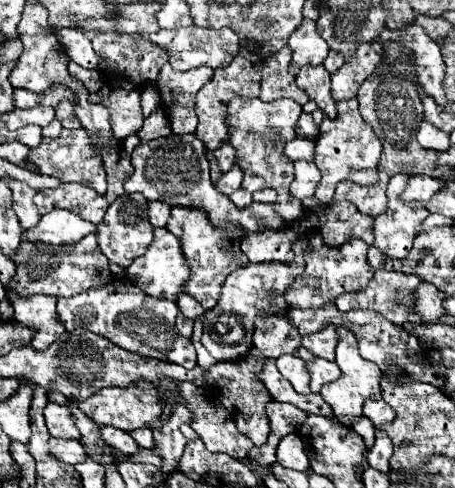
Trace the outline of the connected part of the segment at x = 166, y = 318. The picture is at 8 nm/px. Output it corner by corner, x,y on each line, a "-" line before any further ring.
117,279
103,289
91,289
75,297
57,299
57,319
67,331
81,327
117,343
127,351
151,355
153,359
165,359
189,369
197,365
197,353
191,339
183,339
175,327
177,311
177,303
151,299
151,295
143,293
139,287
127,287

